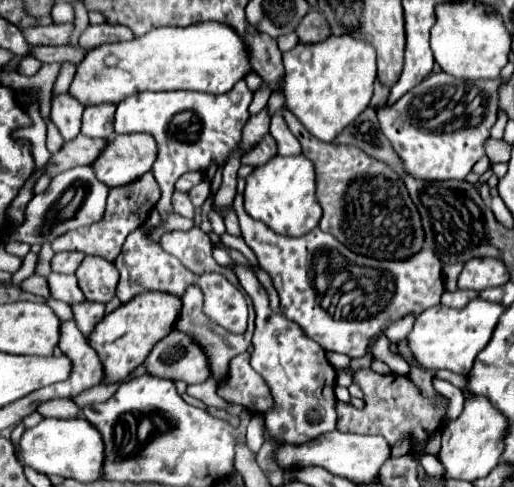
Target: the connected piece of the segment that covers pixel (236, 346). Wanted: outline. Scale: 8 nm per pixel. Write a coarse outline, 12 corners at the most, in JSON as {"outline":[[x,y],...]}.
{"outline":[[189,286],[175,328],[191,334],[209,356],[213,378],[249,348],[249,328],[233,334],[203,312],[203,292]]}

